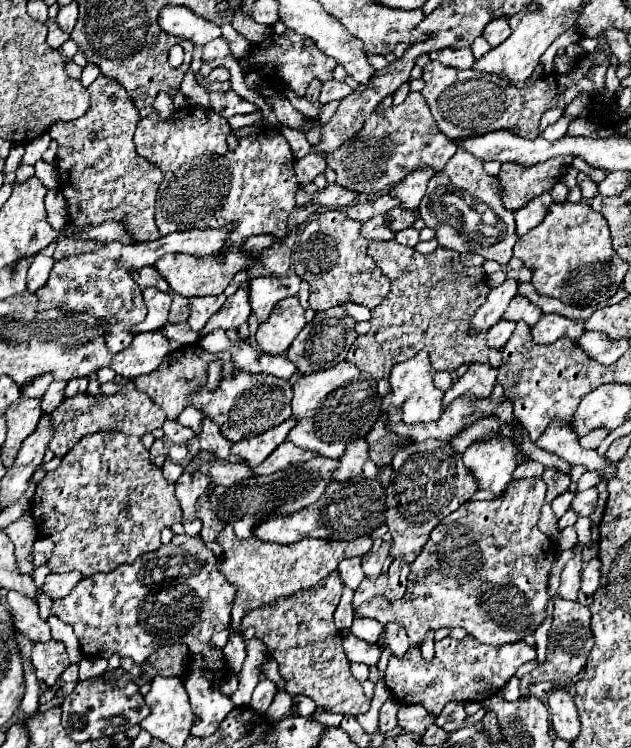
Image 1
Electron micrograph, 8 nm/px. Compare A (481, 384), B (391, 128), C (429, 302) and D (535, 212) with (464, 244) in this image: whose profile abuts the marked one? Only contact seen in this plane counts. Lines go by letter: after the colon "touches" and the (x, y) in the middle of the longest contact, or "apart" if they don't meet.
A: apart
B: touches (448, 159)
C: touches (449, 249)
D: touches (515, 225)

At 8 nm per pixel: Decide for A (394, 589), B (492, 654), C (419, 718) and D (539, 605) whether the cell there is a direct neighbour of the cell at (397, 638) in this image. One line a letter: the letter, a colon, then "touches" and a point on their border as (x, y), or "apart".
A: apart
B: touches (403, 654)
C: apart
D: touches (403, 627)

